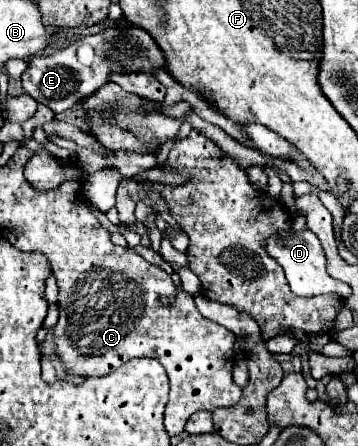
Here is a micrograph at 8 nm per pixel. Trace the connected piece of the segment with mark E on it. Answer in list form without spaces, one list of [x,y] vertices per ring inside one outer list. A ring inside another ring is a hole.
[[[122,18],[114,20],[112,26],[100,30],[98,34],[84,36],[70,44],[64,50],[58,50],[50,56],[34,56],[28,64],[28,70],[22,74],[22,84],[26,94],[34,100],[46,104],[54,112],[64,112],[78,104],[78,100],[94,94],[102,84],[108,82],[110,74],[128,74],[128,72],[146,72],[154,74],[160,68],[166,68],[166,58],[154,38],[126,22],[126,28],[120,26]]]

